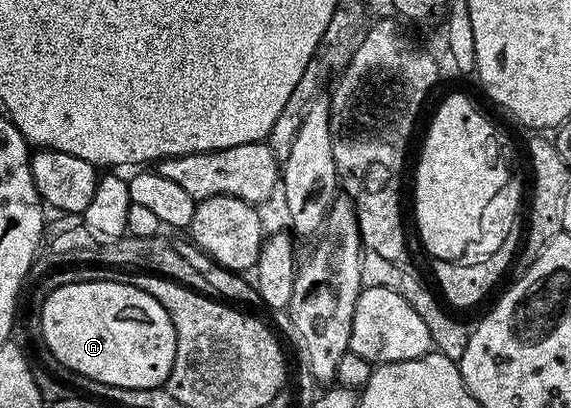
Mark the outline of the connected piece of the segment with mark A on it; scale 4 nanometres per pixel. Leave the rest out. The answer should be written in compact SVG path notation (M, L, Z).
M86 277L83 283L66 283L56 288L42 303L42 339L55 361L63 363L74 375L83 375L109 387L162 387L176 357L175 326L156 297L116 281L92 281Z

